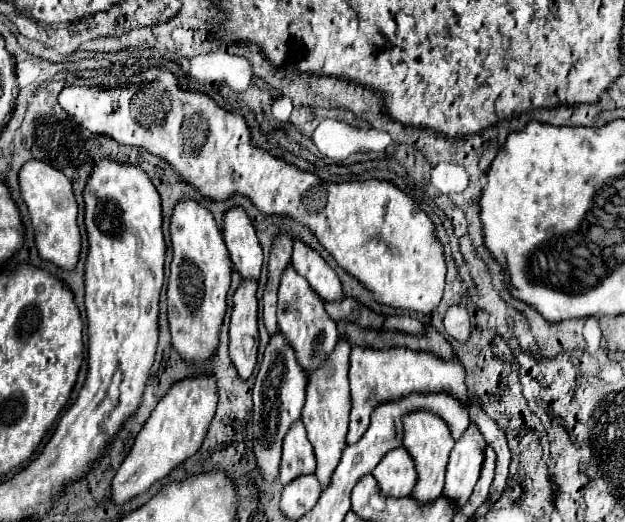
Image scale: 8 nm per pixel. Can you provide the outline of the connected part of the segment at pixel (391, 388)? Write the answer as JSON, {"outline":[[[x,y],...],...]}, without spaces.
{"outline":[[[352,347],[350,355],[350,393],[352,393],[352,411],[350,411],[350,431],[348,445],[356,443],[370,425],[372,411],[386,403],[398,401],[412,393],[450,393],[462,405],[470,403],[468,389],[464,383],[464,367],[458,361],[440,361],[430,353],[416,353],[412,349],[360,349]]]}

